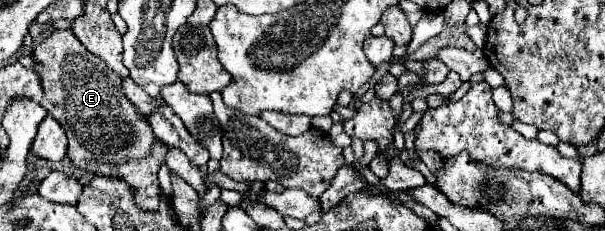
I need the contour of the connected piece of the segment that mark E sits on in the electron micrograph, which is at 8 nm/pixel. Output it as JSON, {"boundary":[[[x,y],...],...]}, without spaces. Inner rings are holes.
{"boundary":[[[54,31],[50,37],[46,37],[34,51],[34,59],[40,63],[36,67],[38,75],[42,77],[44,97],[40,105],[62,123],[66,137],[68,137],[68,157],[82,169],[90,169],[96,175],[106,177],[120,177],[128,181],[136,189],[136,201],[140,209],[158,209],[160,205],[160,185],[158,185],[158,169],[164,163],[166,157],[166,145],[162,145],[146,119],[140,117],[140,113],[134,109],[134,105],[126,99],[122,93],[120,77],[106,67],[106,63],[100,57],[94,57],[86,47],[74,37],[72,31]]]}

